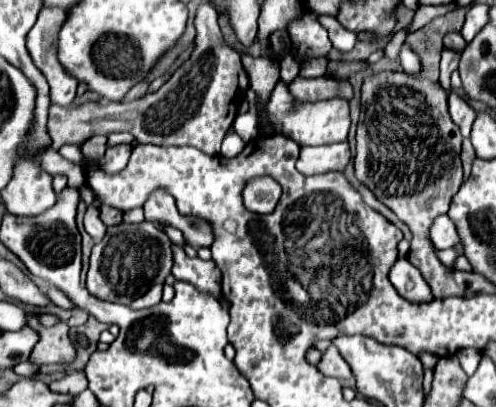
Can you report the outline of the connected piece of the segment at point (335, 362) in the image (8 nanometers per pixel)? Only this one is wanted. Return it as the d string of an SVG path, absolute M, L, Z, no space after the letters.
M328 346L322 352L322 358L316 364L316 368L320 368L320 372L324 372L324 376L332 376L332 378L338 378L338 380L352 378L350 366L344 362L344 358L340 356L340 352L334 346Z

